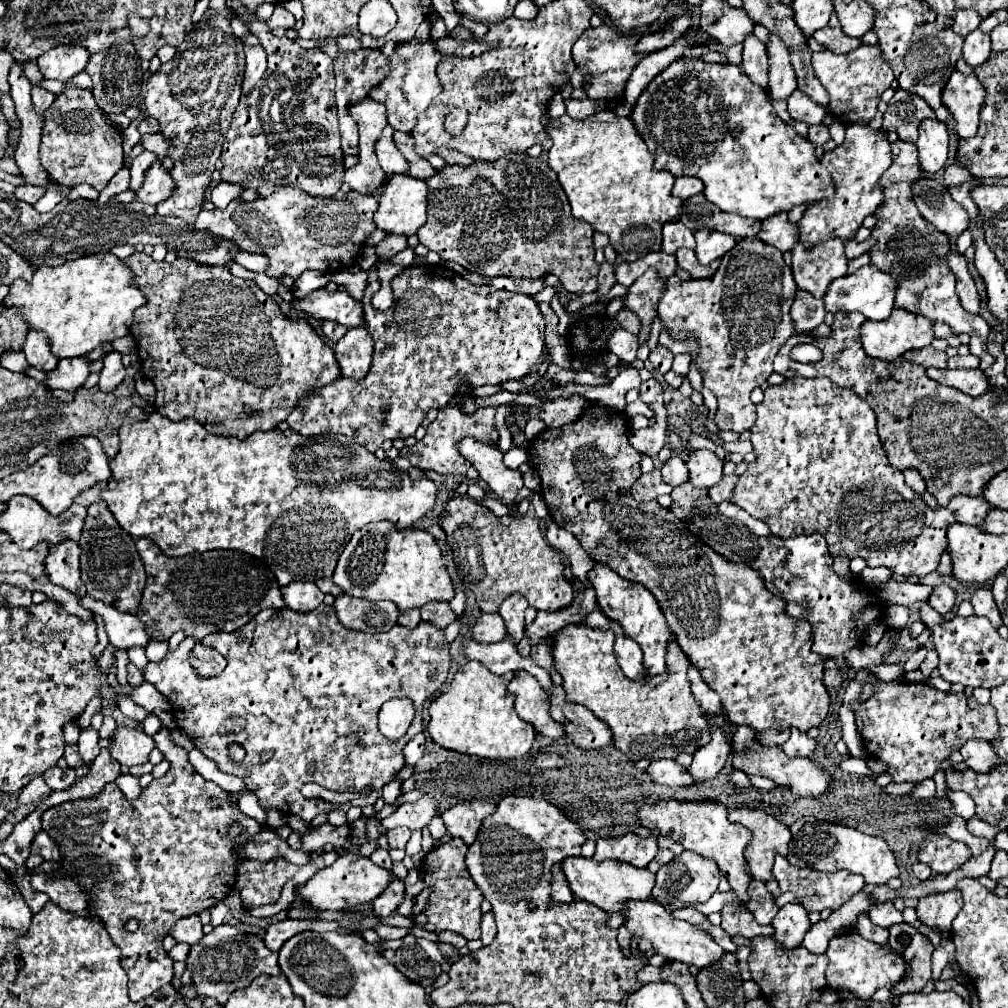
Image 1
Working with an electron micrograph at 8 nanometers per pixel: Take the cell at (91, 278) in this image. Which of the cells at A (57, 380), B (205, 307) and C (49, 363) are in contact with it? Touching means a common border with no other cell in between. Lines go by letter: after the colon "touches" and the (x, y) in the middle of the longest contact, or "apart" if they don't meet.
A: touches (72, 356)
B: touches (138, 289)
C: touches (47, 340)

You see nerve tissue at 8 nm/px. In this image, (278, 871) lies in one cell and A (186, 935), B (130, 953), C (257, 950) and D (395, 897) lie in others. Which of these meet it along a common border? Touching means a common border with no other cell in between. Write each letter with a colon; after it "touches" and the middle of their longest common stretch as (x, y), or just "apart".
A: apart
B: touches (237, 873)
C: apart
D: apart

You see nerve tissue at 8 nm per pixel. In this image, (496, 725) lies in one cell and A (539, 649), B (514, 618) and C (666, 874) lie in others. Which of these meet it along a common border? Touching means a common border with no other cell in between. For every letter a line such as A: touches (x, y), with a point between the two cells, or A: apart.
A: apart
B: apart
C: apart

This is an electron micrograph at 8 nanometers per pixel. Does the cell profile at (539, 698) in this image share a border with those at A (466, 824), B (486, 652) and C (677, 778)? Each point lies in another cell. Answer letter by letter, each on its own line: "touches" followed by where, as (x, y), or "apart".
A: apart
B: touches (534, 677)
C: apart

